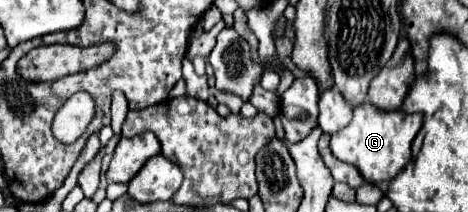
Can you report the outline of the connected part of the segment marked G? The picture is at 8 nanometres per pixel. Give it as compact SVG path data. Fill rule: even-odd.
M371 103L359 105L353 111L353 121L331 137L331 153L353 167L365 177L365 181L379 185L391 181L411 161L411 141L419 131L419 115L407 115L403 111L383 113Z

